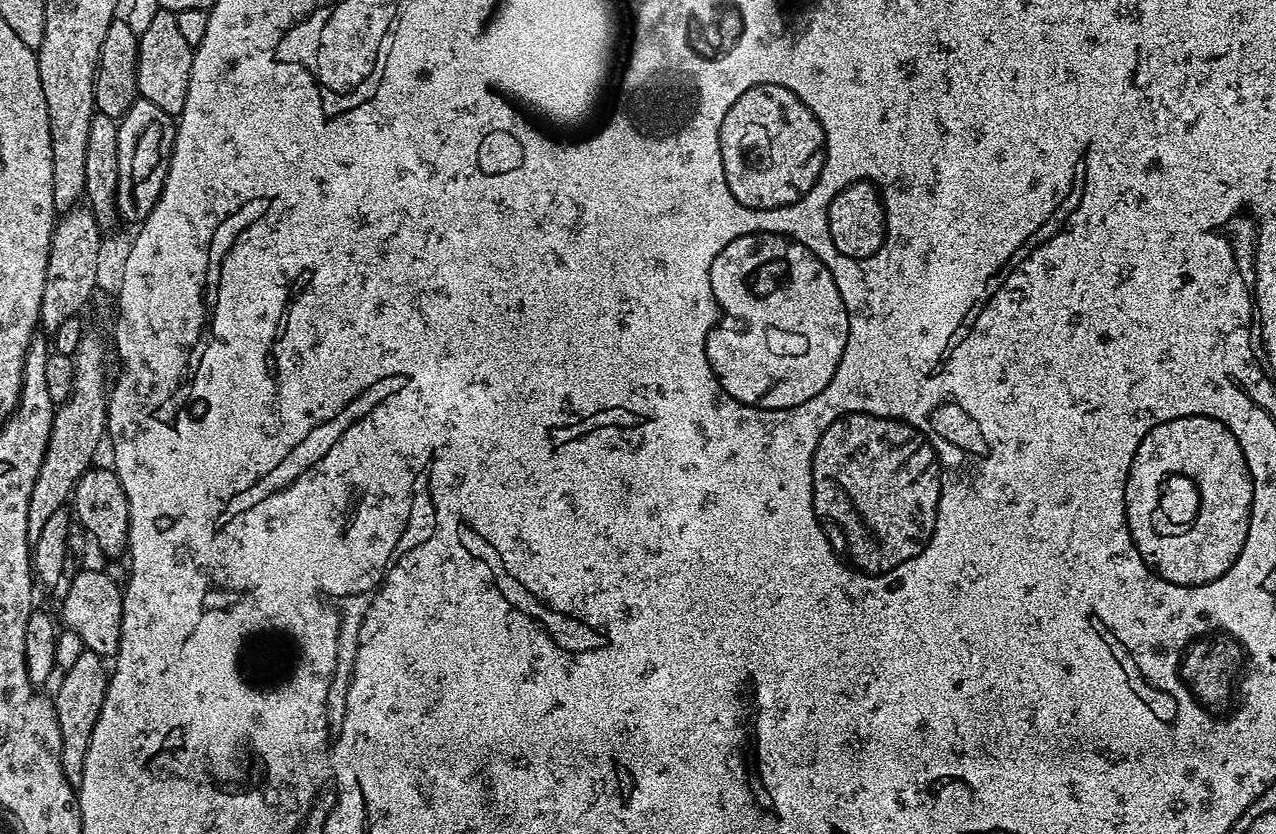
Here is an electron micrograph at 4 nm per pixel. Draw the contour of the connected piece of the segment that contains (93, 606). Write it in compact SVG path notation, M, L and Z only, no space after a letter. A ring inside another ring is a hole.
M80 572L72 581L69 579L68 593L64 596L64 624L69 633L81 639L83 647L89 652L98 654L101 658L115 657L120 649L120 622L122 620L122 606L124 593L121 585L115 584L104 572Z

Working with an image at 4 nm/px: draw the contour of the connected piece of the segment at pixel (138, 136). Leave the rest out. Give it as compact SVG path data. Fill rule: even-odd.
M138 98L119 120L118 190L116 208L121 217L142 222L160 201L160 191L166 182L170 157L175 151L176 122L164 110L143 98Z

